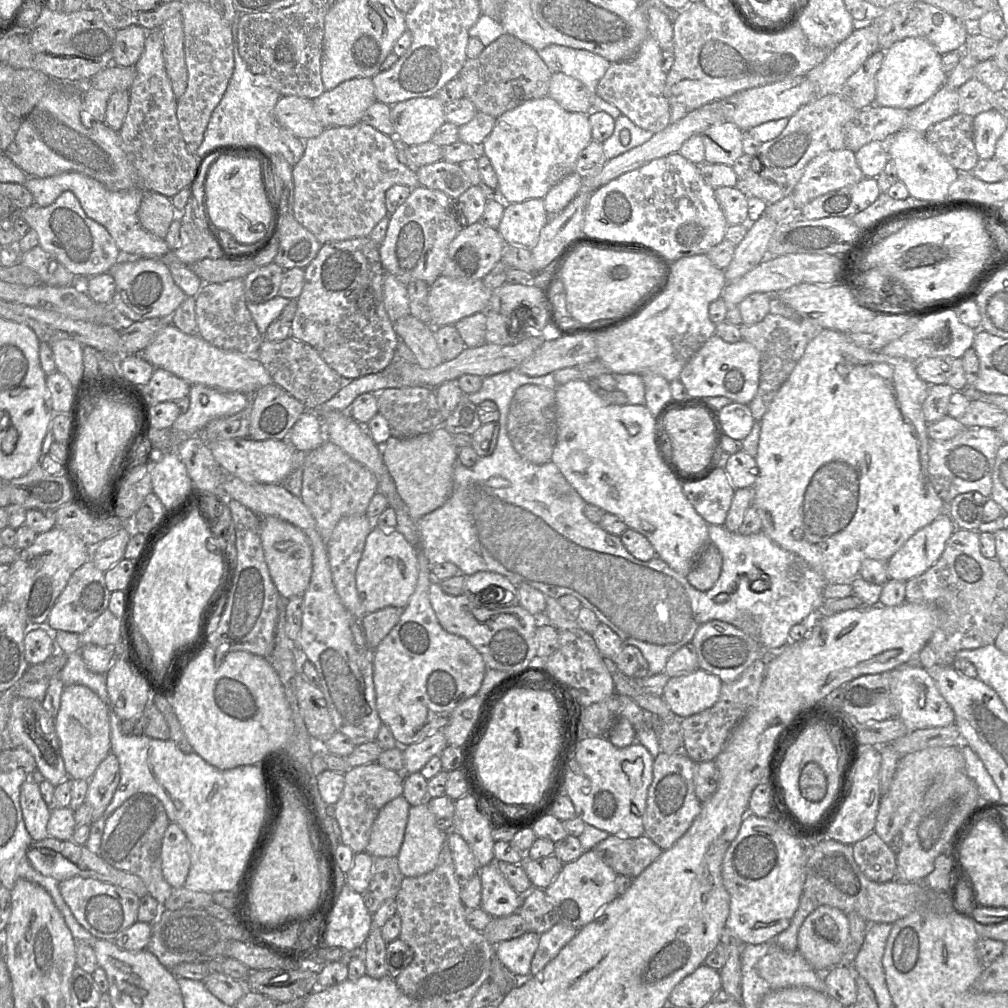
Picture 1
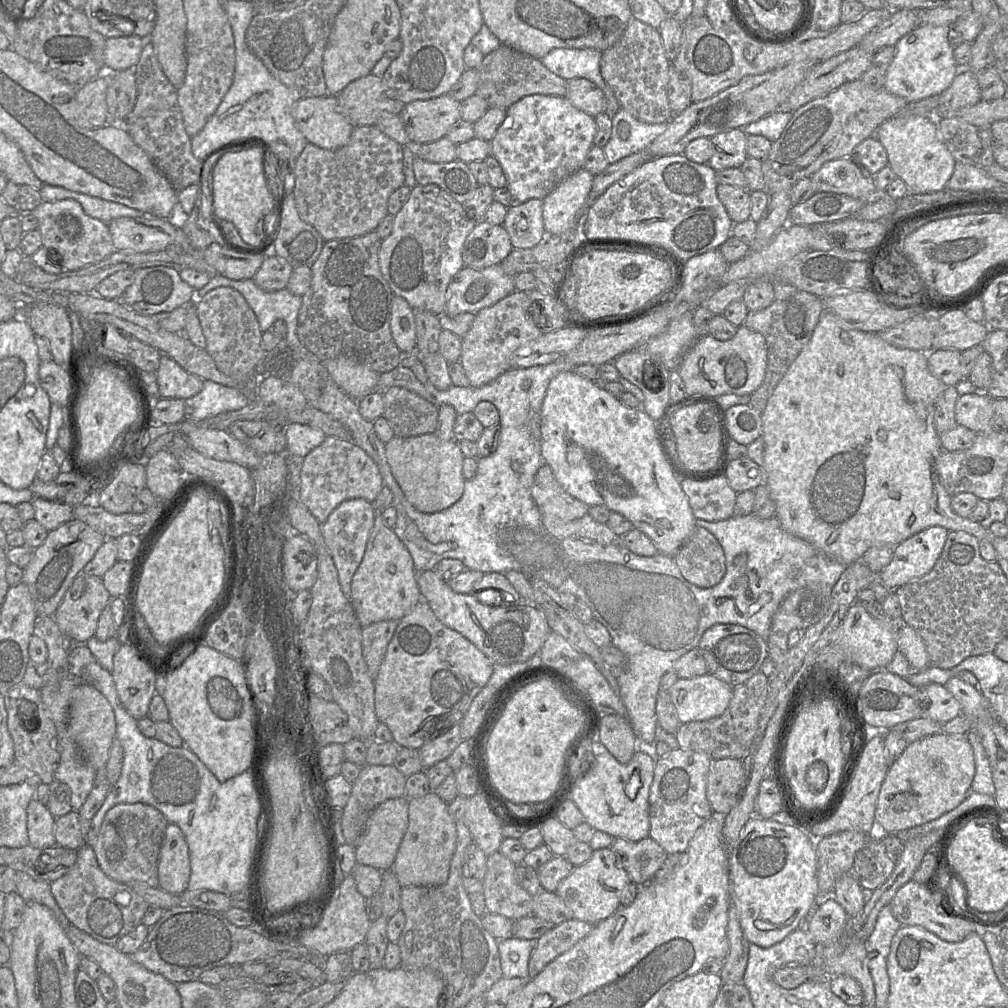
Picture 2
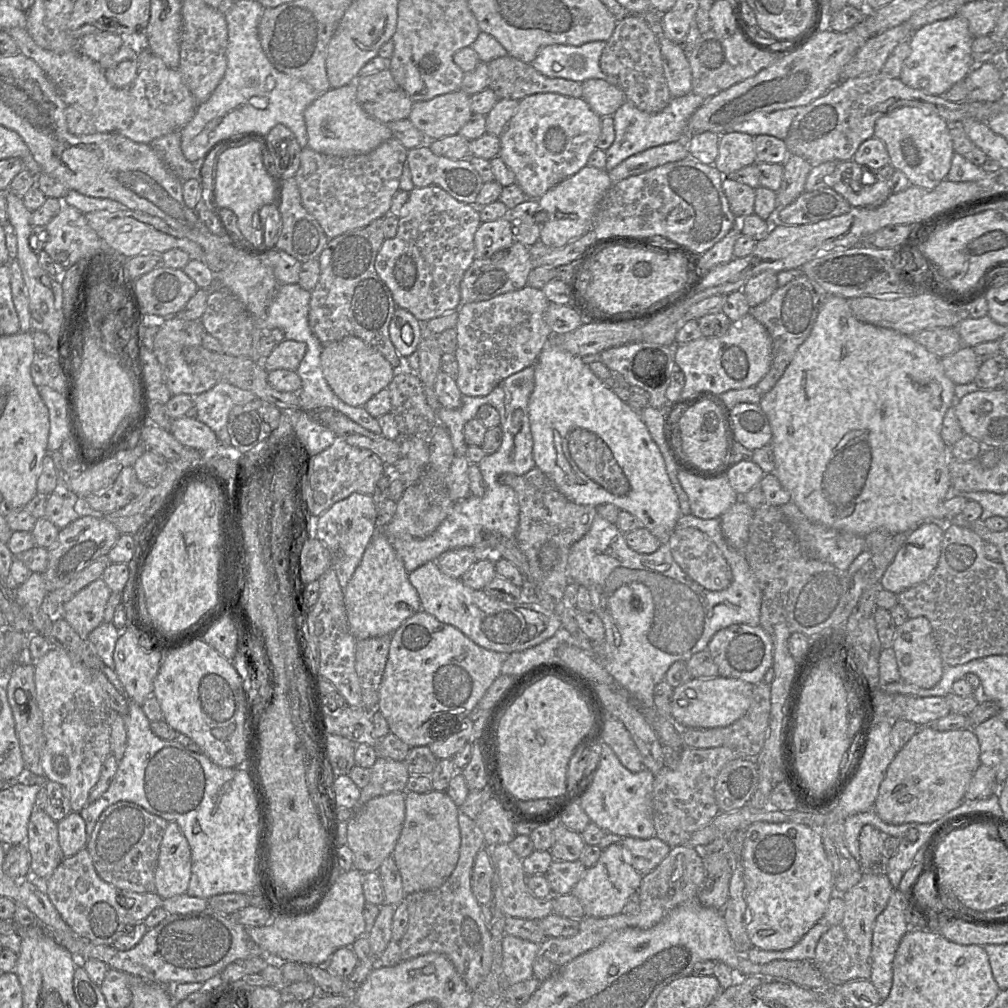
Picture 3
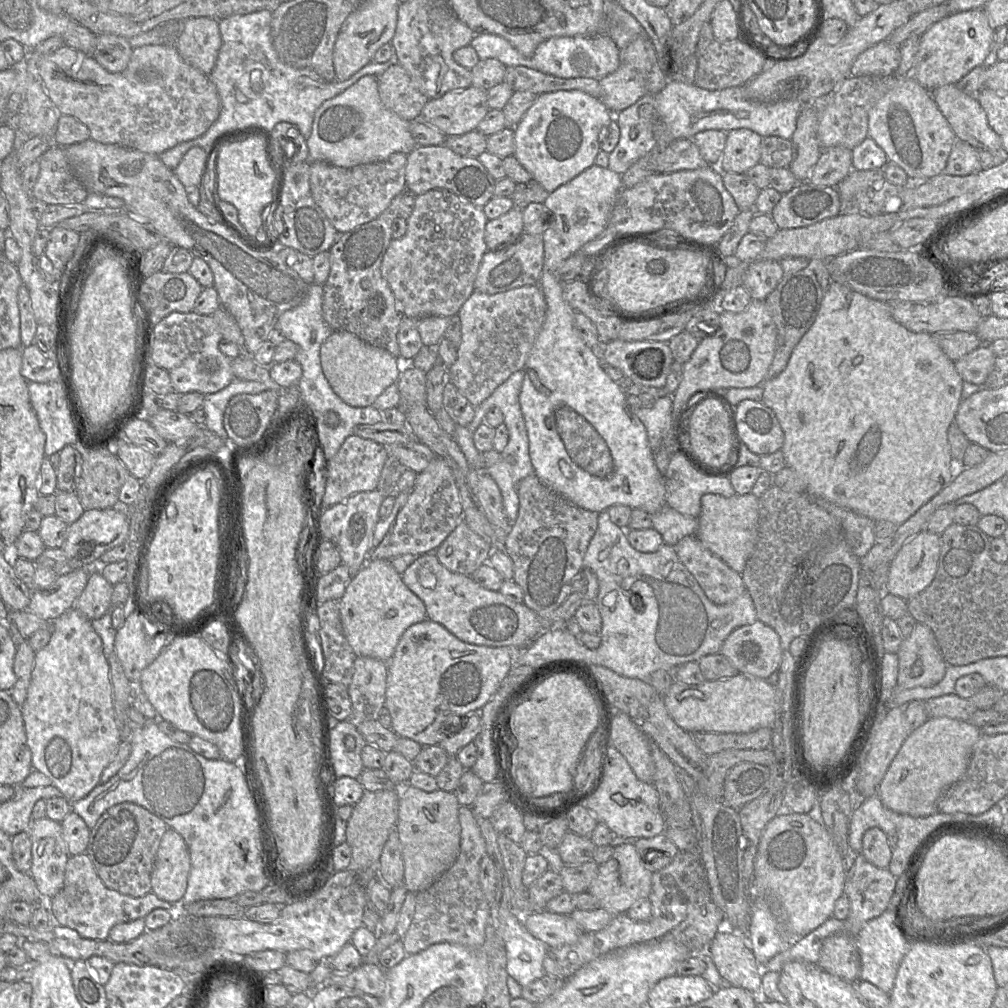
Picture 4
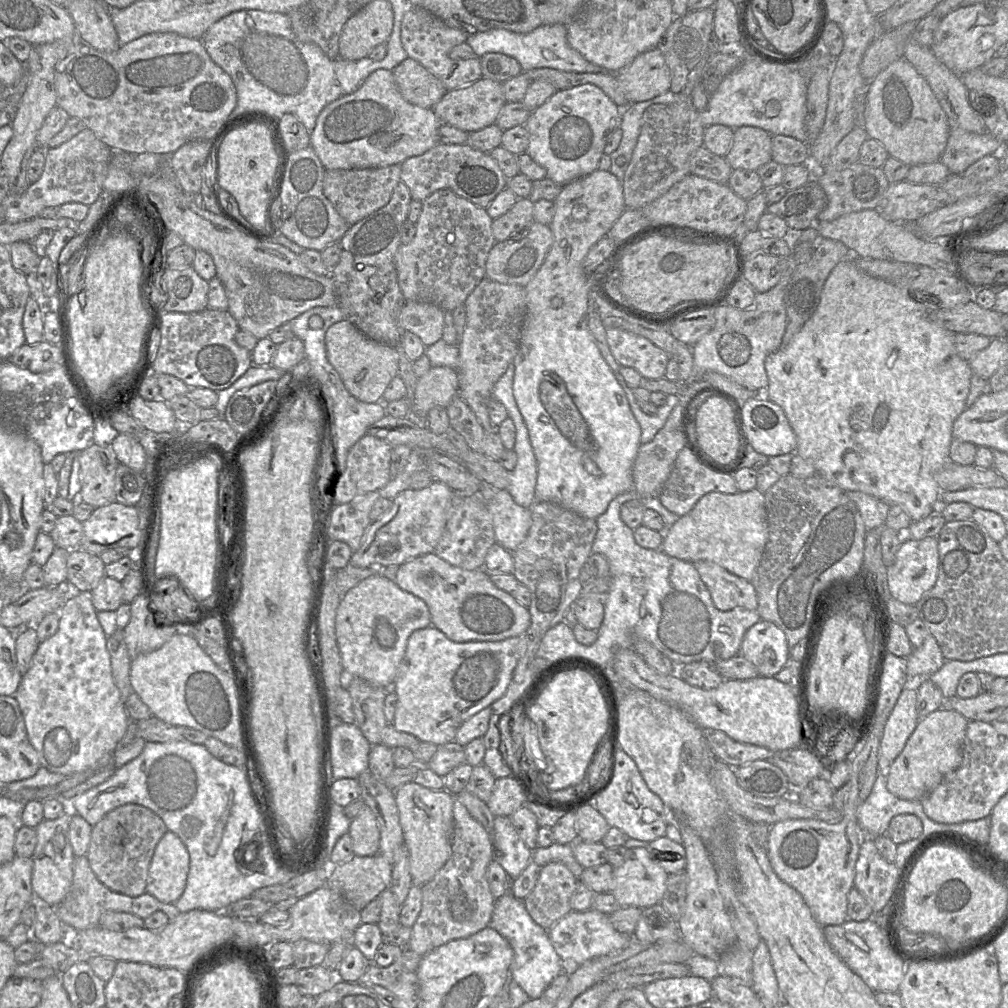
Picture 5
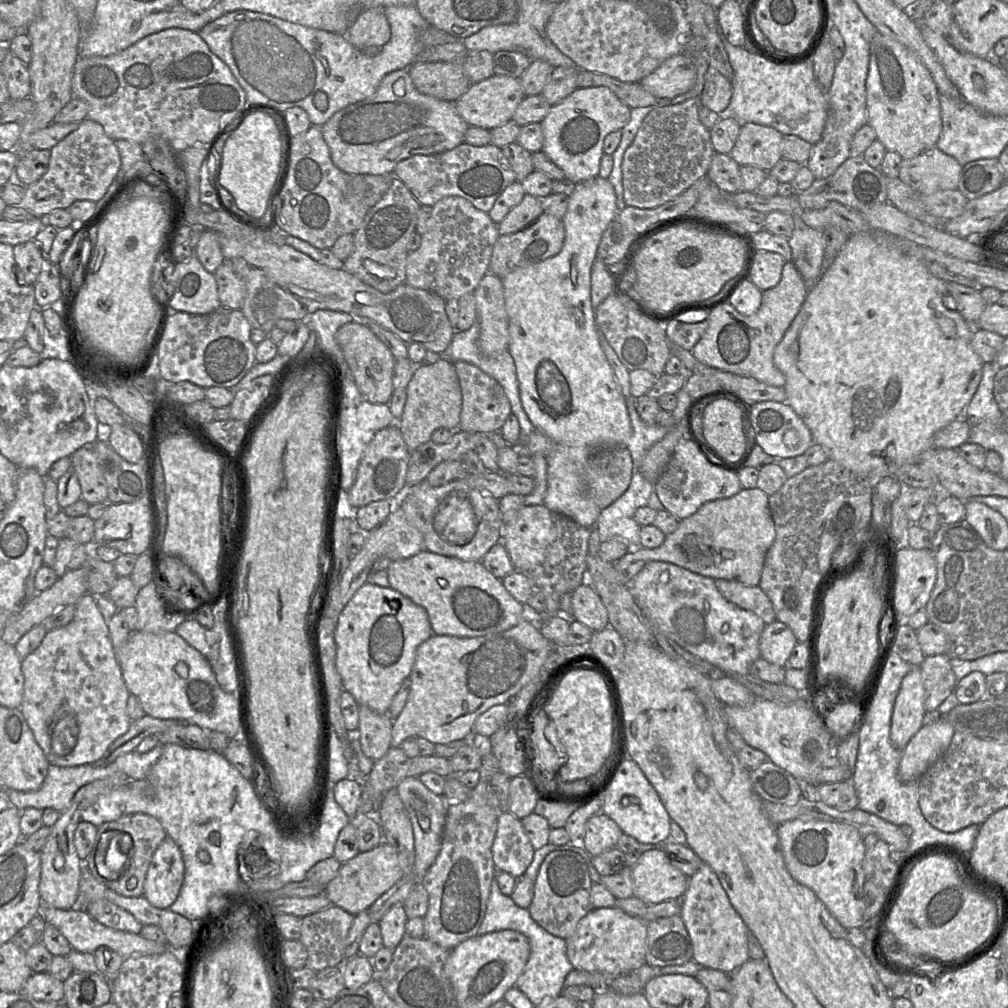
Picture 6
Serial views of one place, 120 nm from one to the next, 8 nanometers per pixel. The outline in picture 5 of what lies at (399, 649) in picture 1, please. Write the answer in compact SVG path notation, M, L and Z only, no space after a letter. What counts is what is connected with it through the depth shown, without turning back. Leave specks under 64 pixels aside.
M434 626L415 630L408 638L398 675L391 687L397 695L392 725L421 742L435 745L453 742L462 723L505 694L525 651L524 636L456 643Z

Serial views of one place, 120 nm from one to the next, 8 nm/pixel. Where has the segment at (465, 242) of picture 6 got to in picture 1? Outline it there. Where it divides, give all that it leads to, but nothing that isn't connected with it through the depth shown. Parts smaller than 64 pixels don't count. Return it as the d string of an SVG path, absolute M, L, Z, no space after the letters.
M413 188L405 202L390 215L386 236L379 245L384 271L404 285L422 280L431 286L442 273L450 243L462 229L452 213L453 206L454 201L440 190Z

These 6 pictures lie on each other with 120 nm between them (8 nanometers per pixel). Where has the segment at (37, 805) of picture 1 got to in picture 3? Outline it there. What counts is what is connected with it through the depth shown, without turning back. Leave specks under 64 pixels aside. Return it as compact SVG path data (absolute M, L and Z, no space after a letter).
M33 811L28 822L26 845L31 854L30 875L42 883L64 859L57 824L45 811Z

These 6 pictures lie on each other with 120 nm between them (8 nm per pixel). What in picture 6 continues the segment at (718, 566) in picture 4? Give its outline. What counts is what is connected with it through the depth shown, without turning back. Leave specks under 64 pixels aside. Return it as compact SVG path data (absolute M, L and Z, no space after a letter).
M716 579L715 585L726 600L742 609L752 611L766 625L776 621L772 603L759 585L747 586L738 581L726 579Z

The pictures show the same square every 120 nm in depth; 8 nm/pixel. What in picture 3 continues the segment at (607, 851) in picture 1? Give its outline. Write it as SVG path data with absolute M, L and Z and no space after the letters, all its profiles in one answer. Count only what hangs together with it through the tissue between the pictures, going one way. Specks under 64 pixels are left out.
M625 837L621 841L628 862L642 876L654 870L669 854L671 847L658 837Z

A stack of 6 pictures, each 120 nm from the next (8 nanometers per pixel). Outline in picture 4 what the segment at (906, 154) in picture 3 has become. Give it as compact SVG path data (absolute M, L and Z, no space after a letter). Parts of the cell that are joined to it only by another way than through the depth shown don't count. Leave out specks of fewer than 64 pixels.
M913 77L898 78L897 84L889 90L868 114L868 137L885 152L889 161L900 166L912 181L926 181L943 173L956 136L946 118L938 108L929 90Z

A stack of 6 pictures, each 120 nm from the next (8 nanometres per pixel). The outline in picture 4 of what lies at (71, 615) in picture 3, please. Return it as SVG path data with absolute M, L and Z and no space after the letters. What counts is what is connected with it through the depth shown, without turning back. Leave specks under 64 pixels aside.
M93 569L74 608L90 621L99 619L112 609L112 591L113 585L103 577L98 569Z

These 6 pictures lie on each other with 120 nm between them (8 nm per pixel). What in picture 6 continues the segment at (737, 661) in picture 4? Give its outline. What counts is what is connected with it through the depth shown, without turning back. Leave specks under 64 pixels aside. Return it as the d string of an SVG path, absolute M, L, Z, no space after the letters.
M774 621L763 629L760 642L760 657L779 667L786 662L798 643L792 630L783 622Z

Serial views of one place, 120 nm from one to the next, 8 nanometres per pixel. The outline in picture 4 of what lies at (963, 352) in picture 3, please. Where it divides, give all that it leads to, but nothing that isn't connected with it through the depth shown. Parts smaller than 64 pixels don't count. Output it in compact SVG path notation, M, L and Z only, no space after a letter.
M981 344L972 352L955 361L954 365L963 381L983 385L994 367L996 357L988 344Z

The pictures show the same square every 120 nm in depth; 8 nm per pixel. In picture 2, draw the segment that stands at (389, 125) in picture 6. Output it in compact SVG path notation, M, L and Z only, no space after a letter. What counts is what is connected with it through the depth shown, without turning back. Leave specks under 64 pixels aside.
M334 95L300 98L292 105L291 115L308 142L324 149L345 146L354 130Z

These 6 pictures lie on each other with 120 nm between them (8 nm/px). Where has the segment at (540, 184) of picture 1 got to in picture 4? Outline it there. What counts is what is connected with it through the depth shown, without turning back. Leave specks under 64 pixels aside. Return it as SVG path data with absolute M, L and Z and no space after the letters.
M580 90L556 91L539 94L534 104L514 127L515 158L549 193L569 182L595 164L603 141L608 137L613 113L603 102Z

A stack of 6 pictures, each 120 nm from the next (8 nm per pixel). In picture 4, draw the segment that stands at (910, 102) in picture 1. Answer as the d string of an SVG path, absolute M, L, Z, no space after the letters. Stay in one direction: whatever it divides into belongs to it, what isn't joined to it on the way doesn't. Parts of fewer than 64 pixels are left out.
M984 8L952 13L942 18L920 36L919 51L910 76L929 91L956 84L973 68L989 62L993 56L994 33Z

